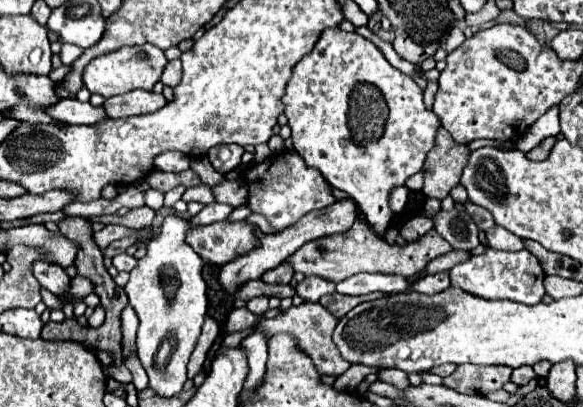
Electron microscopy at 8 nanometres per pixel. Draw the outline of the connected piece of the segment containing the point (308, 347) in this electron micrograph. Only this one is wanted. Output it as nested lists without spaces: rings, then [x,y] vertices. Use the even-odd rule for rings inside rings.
[[[301,303],[301,305],[293,305],[293,307],[285,309],[285,311],[281,311],[273,319],[263,319],[255,327],[255,331],[263,331],[267,339],[273,337],[273,335],[277,335],[277,333],[289,333],[289,335],[293,335],[297,339],[299,349],[305,355],[311,357],[311,361],[315,363],[315,367],[317,367],[317,371],[321,375],[327,375],[329,373],[333,377],[339,377],[339,375],[343,375],[351,367],[351,363],[341,357],[339,349],[335,347],[335,343],[331,339],[331,333],[335,329],[335,325],[337,325],[337,319],[323,305],[319,305],[319,303]],[[325,363],[329,363],[329,371],[325,369]]]

